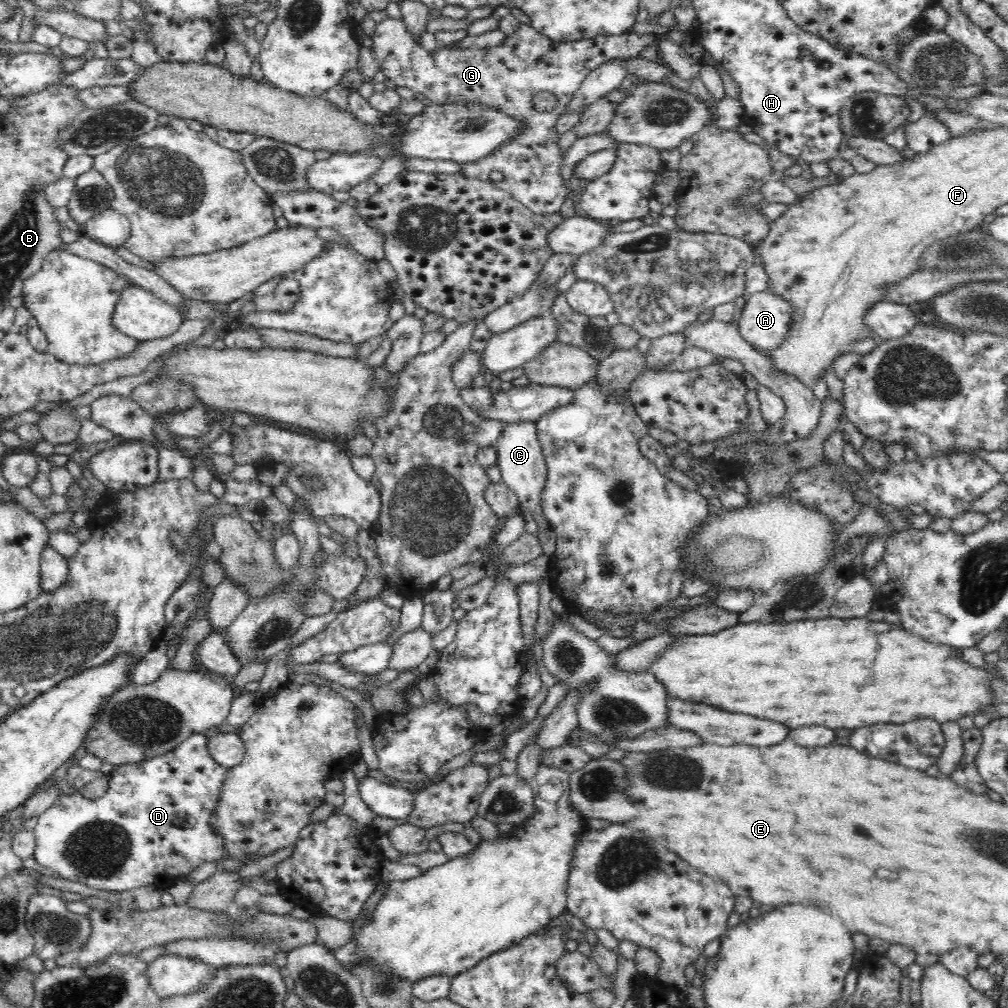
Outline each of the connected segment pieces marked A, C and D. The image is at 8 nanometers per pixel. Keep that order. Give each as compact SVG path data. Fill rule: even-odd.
M765 290L750 295L737 325L746 342L757 351L768 352L785 339L792 317L793 306L781 296Z
M514 421L503 425L501 435L495 442L497 467L502 473L502 483L516 494L520 512L542 513L542 490L546 486L548 470L537 434L536 422Z
M194 734L188 740L177 744L170 752L162 753L160 756L154 756L150 760L142 762L124 764L113 768L109 777L109 789L104 796L95 798L94 800L84 797L81 793L71 794L68 796L60 796L56 802L46 809L37 818L37 824L34 831L36 839L34 858L38 863L52 871L58 873L60 877L66 880L78 881L92 888L106 890L110 892L124 892L134 890L146 885L151 885L166 891L170 888L178 878L187 877L191 872L194 872L198 866L202 866L204 862L214 862L220 860L224 856L225 846L223 846L223 838L215 832L209 818L215 811L220 793L221 786L224 782L228 768L220 766L210 754L207 747L208 738L204 734Z

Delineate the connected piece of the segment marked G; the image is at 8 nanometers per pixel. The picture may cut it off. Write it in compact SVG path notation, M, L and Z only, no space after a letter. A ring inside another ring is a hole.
M388 18L375 27L372 50L384 76L390 78L395 86L420 92L436 105L445 106L460 104L460 102L476 102L476 105L492 107L492 109L521 122L519 135L516 135L507 143L502 143L488 156L460 164L461 172L468 178L478 178L484 182L492 183L496 188L513 193L513 196L522 204L528 206L532 212L543 216L550 214L550 212L559 212L564 200L570 194L570 188L561 175L561 162L567 150L561 151L558 147L561 134L556 132L556 121L562 114L566 113L566 108L568 108L573 94L593 70L601 67L608 60L612 60L612 58L634 59L657 41L658 35L636 34L629 31L624 32L624 34L616 34L616 36L596 36L596 38L574 42L553 42L550 38L539 34L530 23L522 23L518 26L517 32L514 32L512 37L508 37L502 46L491 48L451 48L451 46L446 46L438 47L437 51L431 54L426 52L418 41L408 33L406 25L401 19ZM538 92L551 92L556 96L558 104L552 112L538 112L533 108L534 94L538 94ZM492 170L502 172L504 180L493 181L490 179Z

